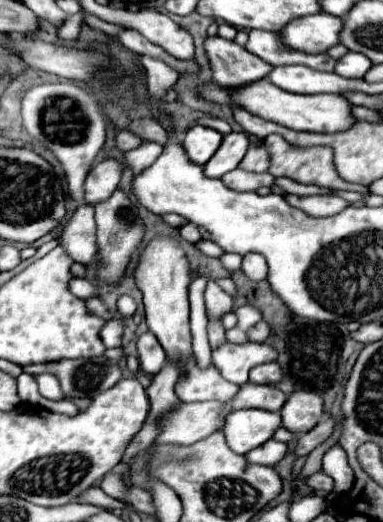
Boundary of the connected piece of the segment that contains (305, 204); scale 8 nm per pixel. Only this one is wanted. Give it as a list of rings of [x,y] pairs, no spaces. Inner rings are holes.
[[[286,193],[284,199],[296,207],[302,209],[304,213],[312,215],[312,217],[328,217],[334,213],[340,213],[342,209],[348,207],[348,203],[340,197],[334,195],[312,195],[312,197],[298,197],[298,195],[290,195]]]

